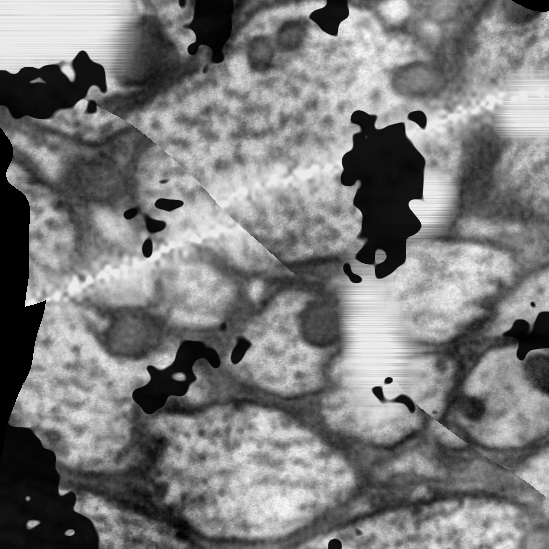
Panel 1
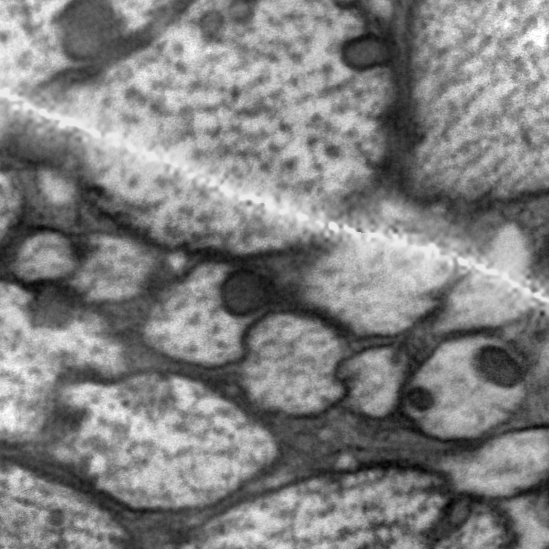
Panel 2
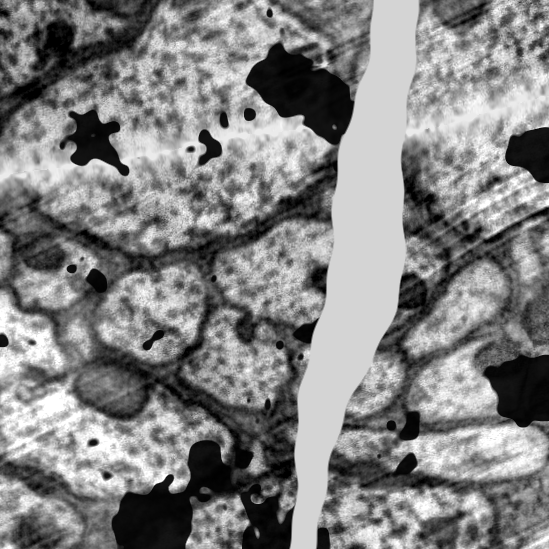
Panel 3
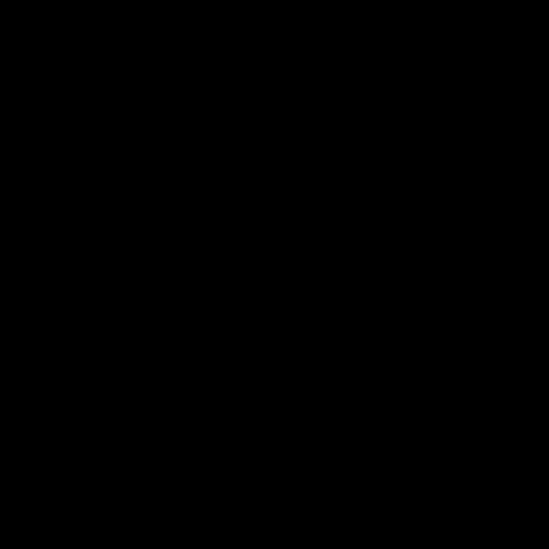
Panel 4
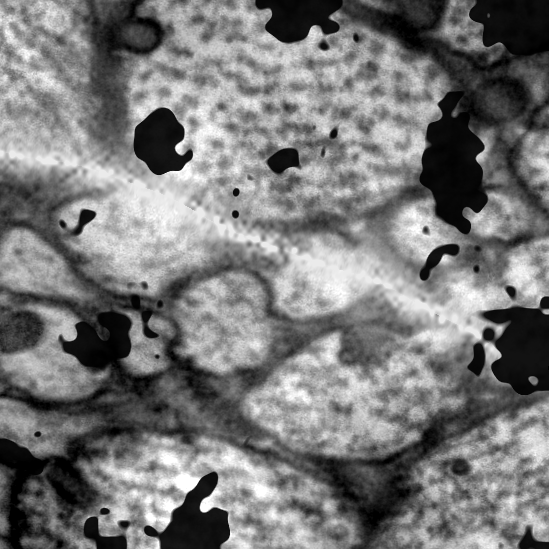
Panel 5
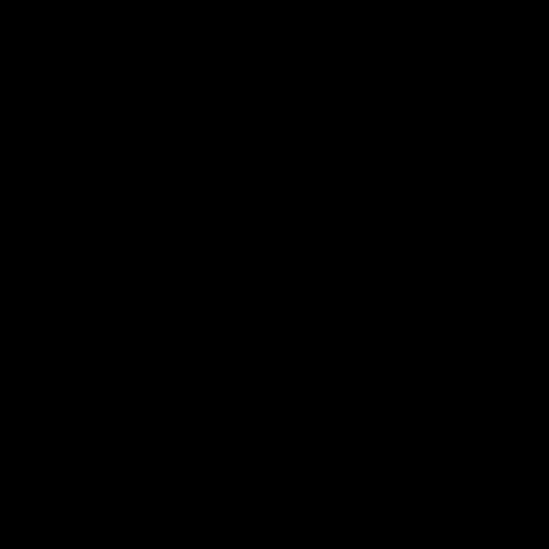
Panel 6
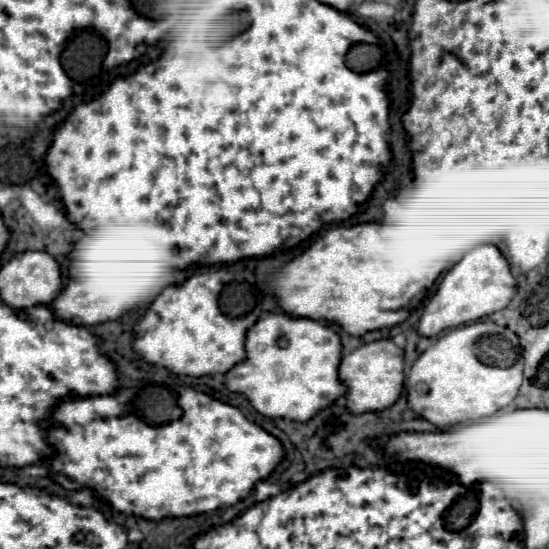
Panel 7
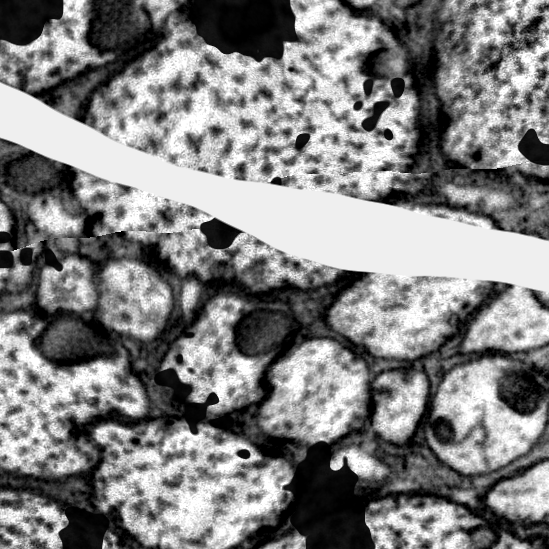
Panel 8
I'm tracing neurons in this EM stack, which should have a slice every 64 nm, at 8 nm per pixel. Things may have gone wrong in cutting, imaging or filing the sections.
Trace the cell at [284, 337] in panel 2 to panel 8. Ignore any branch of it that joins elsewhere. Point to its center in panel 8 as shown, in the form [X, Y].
[319, 392]

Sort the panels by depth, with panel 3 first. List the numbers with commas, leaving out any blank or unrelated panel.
3, 7, 5, 2, 1, 8

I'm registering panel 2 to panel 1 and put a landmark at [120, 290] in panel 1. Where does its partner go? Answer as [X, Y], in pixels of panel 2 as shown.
[45, 265]

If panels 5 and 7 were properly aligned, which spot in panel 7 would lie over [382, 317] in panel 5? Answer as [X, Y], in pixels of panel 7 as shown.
[139, 381]

